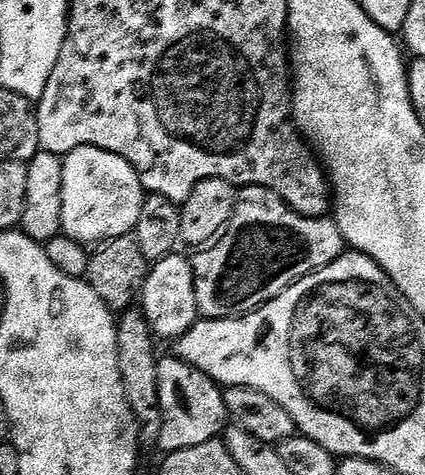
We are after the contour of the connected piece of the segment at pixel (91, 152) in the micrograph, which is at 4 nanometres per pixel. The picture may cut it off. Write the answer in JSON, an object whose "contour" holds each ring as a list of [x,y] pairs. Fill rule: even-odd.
{"contour":[[[92,146],[72,150],[64,157],[62,165],[62,232],[65,235],[87,246],[101,246],[107,240],[133,233],[140,218],[144,189],[132,165],[108,150]]]}

